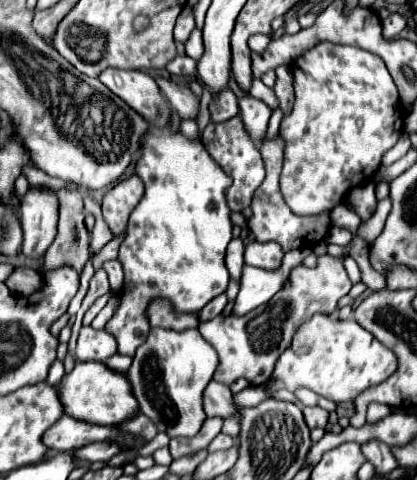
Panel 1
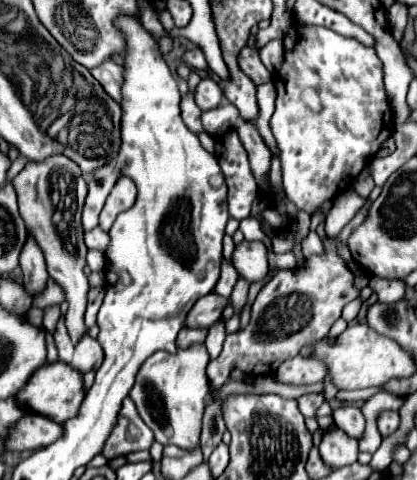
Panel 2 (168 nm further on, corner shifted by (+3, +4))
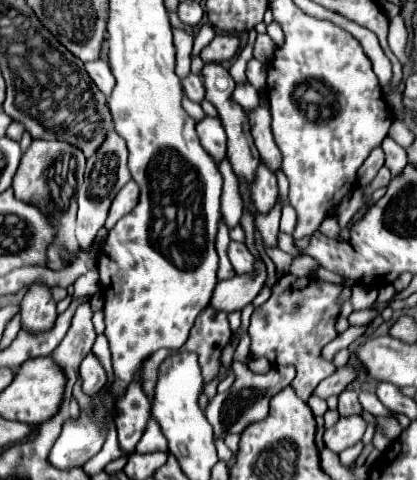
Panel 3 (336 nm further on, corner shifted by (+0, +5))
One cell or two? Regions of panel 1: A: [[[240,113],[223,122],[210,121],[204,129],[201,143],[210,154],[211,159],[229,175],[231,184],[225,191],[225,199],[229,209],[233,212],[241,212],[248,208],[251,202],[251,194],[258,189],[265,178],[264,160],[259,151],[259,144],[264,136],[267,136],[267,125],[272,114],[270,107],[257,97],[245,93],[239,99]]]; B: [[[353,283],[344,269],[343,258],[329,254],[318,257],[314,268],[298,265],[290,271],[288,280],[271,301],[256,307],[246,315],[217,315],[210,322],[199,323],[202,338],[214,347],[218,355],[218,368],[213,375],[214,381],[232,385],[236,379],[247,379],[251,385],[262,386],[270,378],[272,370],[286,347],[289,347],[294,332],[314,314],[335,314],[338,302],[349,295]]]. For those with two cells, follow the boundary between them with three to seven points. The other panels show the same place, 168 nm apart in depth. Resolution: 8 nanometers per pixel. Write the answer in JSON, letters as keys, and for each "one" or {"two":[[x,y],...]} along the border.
{"A":{"two":[[239,114],[245,130],[257,145]]},"B":"one"}

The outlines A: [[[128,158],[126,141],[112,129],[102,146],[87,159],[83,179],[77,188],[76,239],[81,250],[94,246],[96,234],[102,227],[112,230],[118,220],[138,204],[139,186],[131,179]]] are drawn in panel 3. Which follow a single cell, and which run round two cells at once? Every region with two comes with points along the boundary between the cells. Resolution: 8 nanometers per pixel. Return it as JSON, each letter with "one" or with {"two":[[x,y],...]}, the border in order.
{"A":{"two":[[130,178],[113,197],[103,226]]}}

